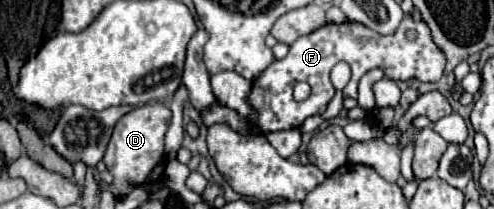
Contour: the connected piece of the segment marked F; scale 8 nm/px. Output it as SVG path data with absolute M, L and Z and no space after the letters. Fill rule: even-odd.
M409 17L403 19L401 27L395 35L377 35L369 31L361 23L341 23L341 25L323 25L321 29L299 37L291 47L285 59L273 61L261 75L253 81L251 93L247 97L249 107L257 113L257 119L251 121L249 117L239 117L235 109L229 109L215 101L207 109L201 111L201 121L205 127L211 127L215 123L225 123L233 131L241 135L265 135L271 131L285 131L285 129L297 129L303 125L303 121L311 115L323 115L327 103L333 99L333 85L329 81L329 71L335 63L347 61L351 65L351 81L343 89L343 97L357 97L357 83L361 75L371 71L373 67L383 67L385 77L393 81L407 81L407 79L421 79L421 81L439 81L445 69L445 55L437 51L429 29L425 23L413 21ZM407 33L413 33L413 39L407 37ZM295 81L307 81L311 85L309 99L297 103L293 99L293 85Z

